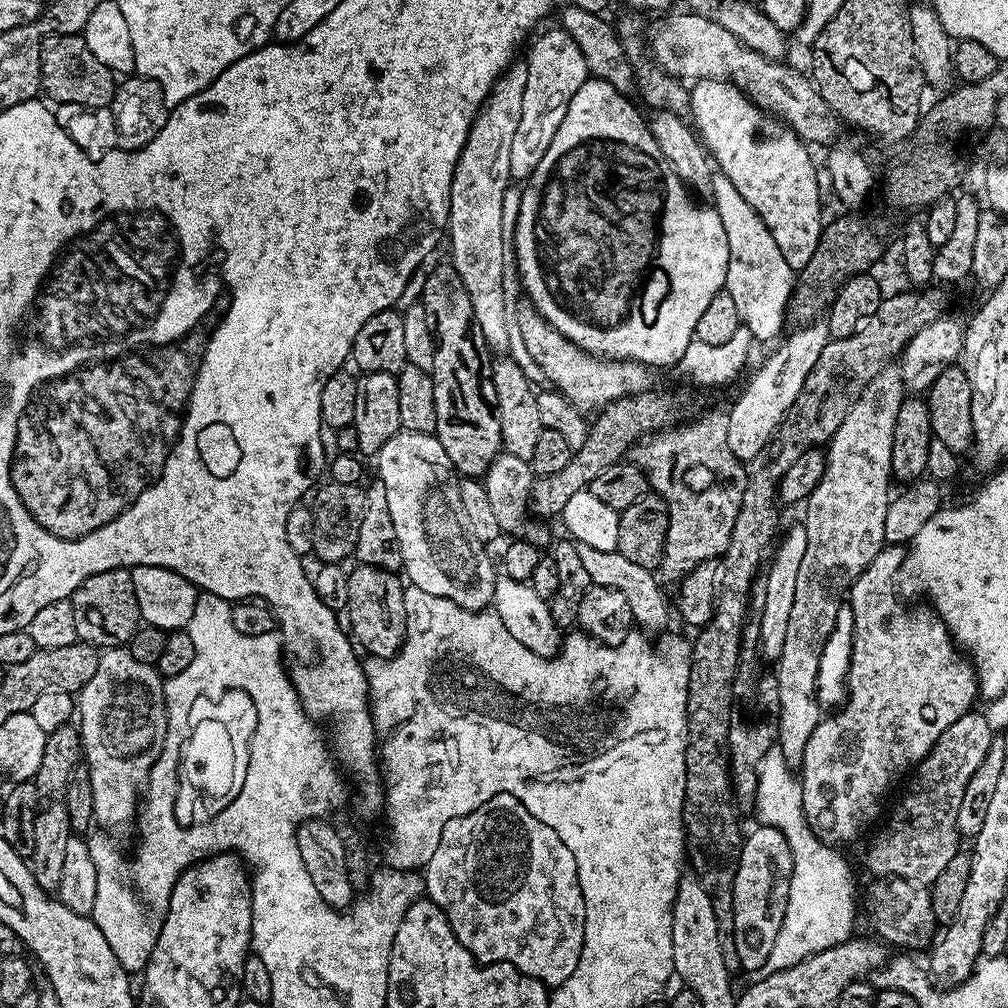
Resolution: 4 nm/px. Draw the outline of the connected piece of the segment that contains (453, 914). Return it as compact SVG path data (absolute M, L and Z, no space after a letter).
M503 792L482 802L478 810L470 810L470 814L446 822L442 830L442 838L438 838L438 850L434 850L434 858L430 858L422 875L427 899L435 902L444 911L458 942L462 942L462 946L466 946L466 950L470 950L473 958L481 964L512 964L522 974L540 980L552 990L562 982L566 982L570 974L574 974L574 966L578 966L578 958L582 954L584 945L584 892L578 882L574 854L570 854L566 842L562 842L562 838L558 838L558 834L554 834L554 830L550 830L550 826L546 826L542 820L539 820L536 813L531 808L527 808L518 798Z

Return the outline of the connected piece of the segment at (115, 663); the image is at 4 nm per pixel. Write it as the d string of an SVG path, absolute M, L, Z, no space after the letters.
M127 647L101 651L94 678L78 693L78 720L79 716L80 747L93 787L95 823L104 828L124 828L137 819L142 789L166 742L164 680L153 665L138 662Z

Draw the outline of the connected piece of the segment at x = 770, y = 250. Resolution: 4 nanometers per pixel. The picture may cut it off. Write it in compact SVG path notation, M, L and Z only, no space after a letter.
M719 171L712 179L712 206L722 220L727 249L730 250L724 290L737 304L740 323L750 330L755 341L770 340L777 335L778 338L782 324L786 322L789 298L795 288L794 269L782 256L778 244L760 215L742 198L730 178Z

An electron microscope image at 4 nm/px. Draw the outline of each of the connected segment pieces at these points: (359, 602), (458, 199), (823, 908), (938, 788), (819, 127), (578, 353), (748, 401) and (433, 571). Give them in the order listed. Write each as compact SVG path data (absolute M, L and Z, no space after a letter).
M357 563L356 569L348 572L350 598L346 617L352 623L350 636L361 649L365 648L369 657L388 660L396 656L404 645L406 634L406 602L404 601L405 585L396 572L385 572L369 564Z
M513 62L500 73L492 93L484 107L468 129L462 154L456 163L450 186L450 206L446 244L452 247L450 263L455 268L466 294L470 294L470 306L474 306L474 318L493 353L503 353L510 342L507 324L510 313L503 296L504 269L504 195L508 184L513 183L510 170L510 149L514 134L518 134L518 121L522 119L522 93L526 91L528 65Z
M758 812L756 820L761 827L776 828L786 838L787 845L790 846L792 870L782 926L779 927L773 949L763 966L745 973L747 985L760 982L763 978L776 974L778 970L789 969L814 953L821 953L822 950L851 939L856 916L854 872L839 849L825 843L814 831L807 833L808 840L800 840L802 816L788 816L784 820L781 816L763 816Z
M967 712L958 718L934 742L927 756L915 765L916 777L908 784L896 809L883 821L884 829L868 848L868 868L876 878L911 880L921 886L931 885L961 847L962 837L956 828L958 808L966 782L974 778L974 770L982 766L982 758L990 750L994 733L985 713Z
M685 13L662 18L647 29L649 51L664 72L686 82L729 80L742 88L758 108L780 115L777 117L805 143L815 146L834 142L832 140L842 129L842 122L809 77L807 79L786 62L767 59L757 51L750 50L736 35L723 29L711 17Z
M521 303L517 307L514 320L523 335L528 354L540 366L543 377L550 380L553 383L551 385L563 393L581 413L599 411L609 402L626 395L647 392L653 387L653 373L647 365L636 360L611 360L608 357L591 355L554 330L531 303Z
M824 322L806 324L797 327L795 331L793 336L785 335L784 345L753 371L757 372L749 378L744 393L728 412L728 445L741 462L751 462L770 443L788 407L798 398L814 362L818 362L818 354L822 354L830 339L827 323Z
M401 430L375 453L374 460L380 467L378 479L386 486L386 502L390 502L407 583L471 612L487 609L494 598L498 568L462 514L458 473L442 450L440 439L430 432Z

